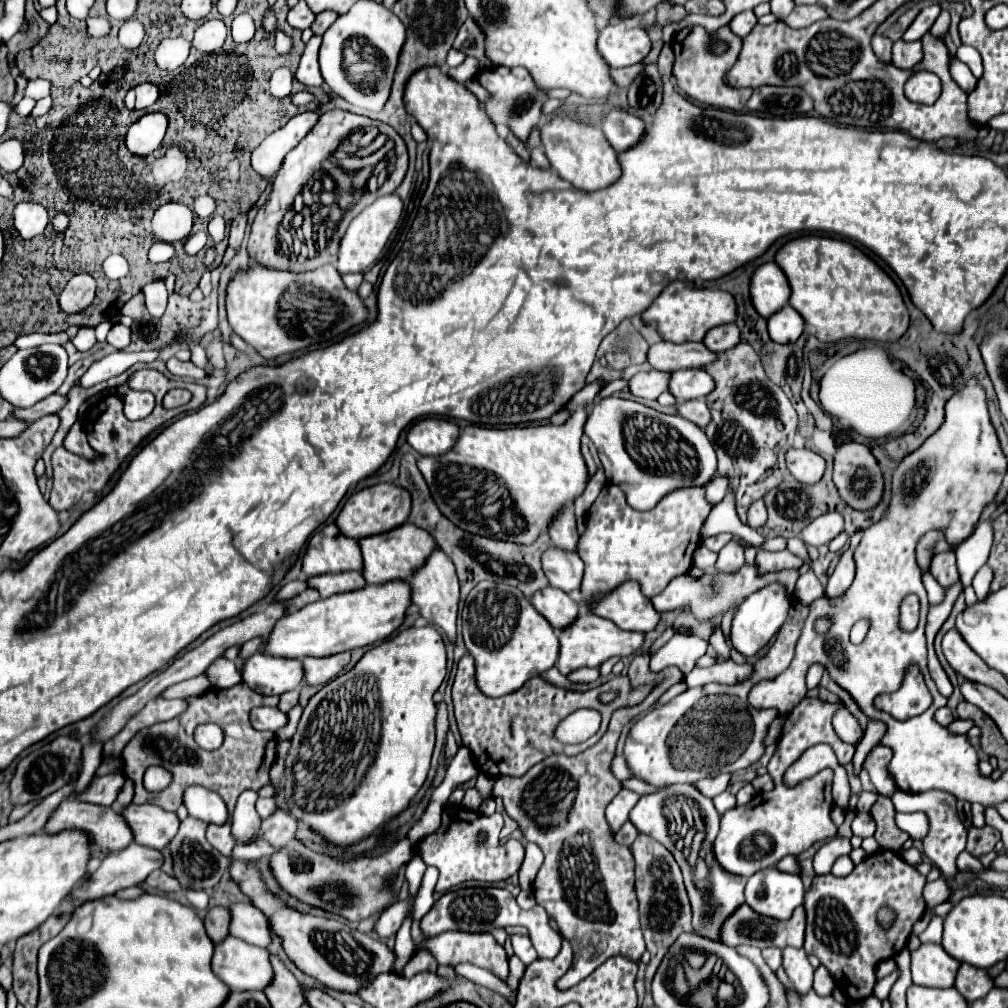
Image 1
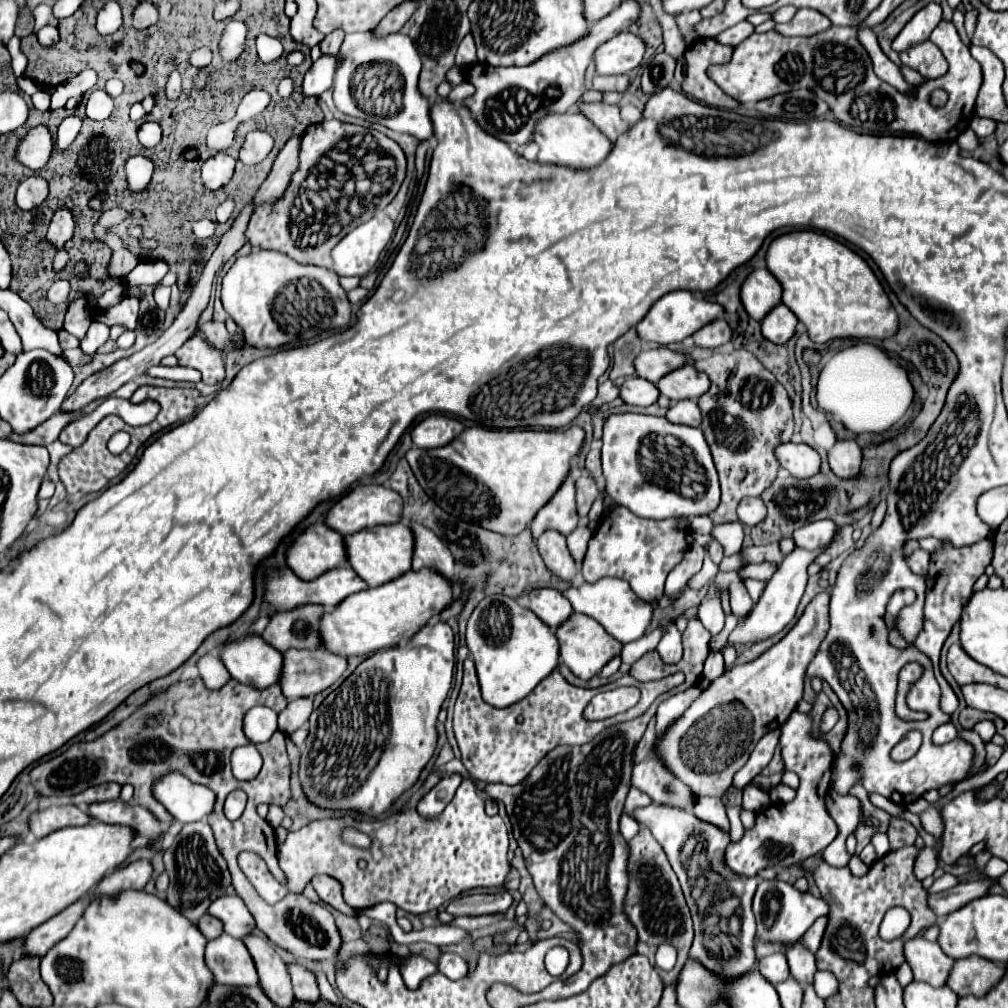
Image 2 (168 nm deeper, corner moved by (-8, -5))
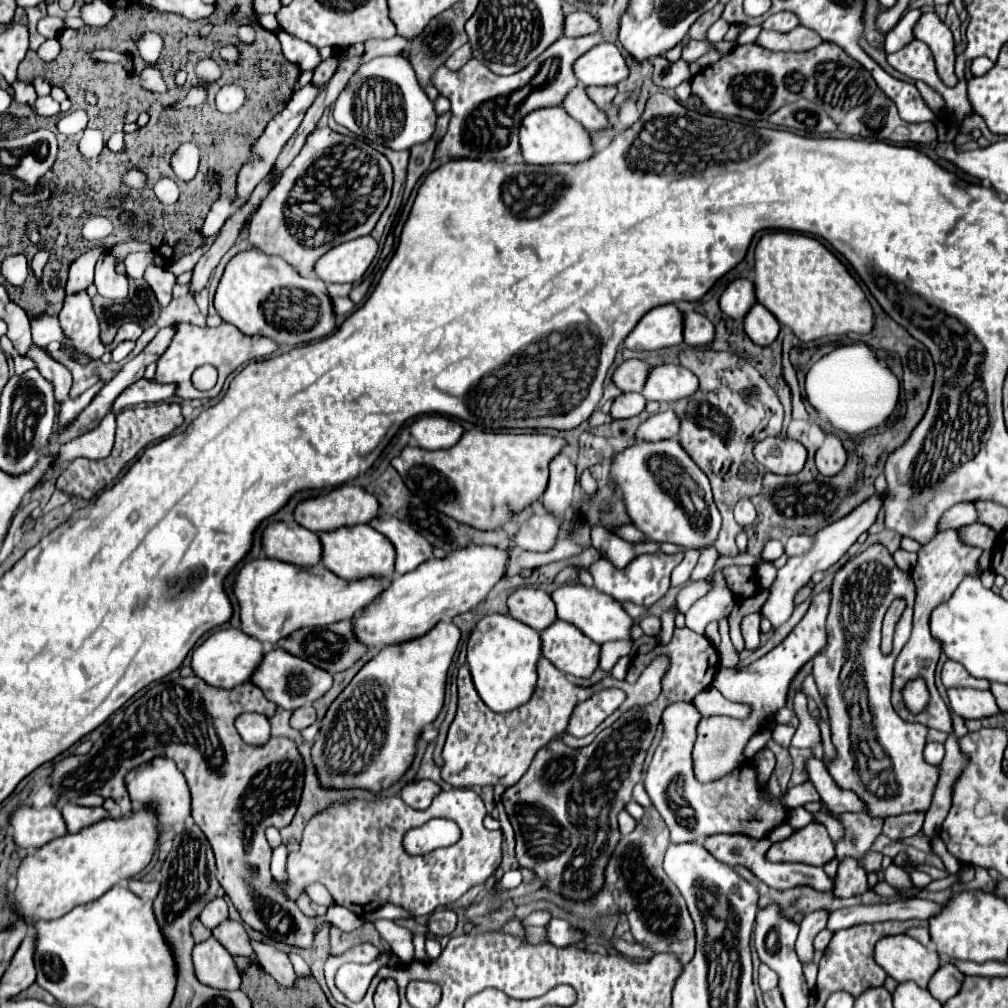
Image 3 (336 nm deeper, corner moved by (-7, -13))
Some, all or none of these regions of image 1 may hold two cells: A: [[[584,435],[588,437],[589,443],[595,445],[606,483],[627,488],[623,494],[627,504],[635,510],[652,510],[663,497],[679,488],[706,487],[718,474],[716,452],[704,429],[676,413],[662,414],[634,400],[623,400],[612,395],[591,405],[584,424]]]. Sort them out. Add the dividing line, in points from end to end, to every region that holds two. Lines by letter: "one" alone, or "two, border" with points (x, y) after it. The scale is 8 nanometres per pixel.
A: one

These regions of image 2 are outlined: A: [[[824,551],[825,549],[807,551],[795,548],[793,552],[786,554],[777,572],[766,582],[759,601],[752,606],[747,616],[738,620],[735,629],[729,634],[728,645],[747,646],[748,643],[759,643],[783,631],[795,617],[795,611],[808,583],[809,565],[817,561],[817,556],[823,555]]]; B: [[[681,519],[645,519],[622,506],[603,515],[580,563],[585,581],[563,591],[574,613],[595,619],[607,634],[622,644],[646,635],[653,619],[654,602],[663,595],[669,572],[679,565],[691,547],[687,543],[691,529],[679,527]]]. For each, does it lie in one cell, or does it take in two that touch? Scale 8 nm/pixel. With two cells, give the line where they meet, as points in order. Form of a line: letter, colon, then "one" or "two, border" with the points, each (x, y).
A: one
B: two, border (584, 582), (595, 582), (606, 576), (622, 578), (642, 600), (653, 603)

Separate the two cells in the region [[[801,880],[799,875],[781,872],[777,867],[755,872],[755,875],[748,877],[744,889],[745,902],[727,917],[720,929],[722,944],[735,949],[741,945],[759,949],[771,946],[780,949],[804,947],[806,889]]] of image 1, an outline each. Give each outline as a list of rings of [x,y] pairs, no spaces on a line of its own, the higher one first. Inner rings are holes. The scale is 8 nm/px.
[[[777,867],[767,868],[755,872],[755,875],[748,877],[744,889],[745,904],[750,906],[760,916],[767,916],[775,920],[790,920],[793,911],[798,906],[804,905],[806,889],[797,874],[781,872]]]
[[[743,903],[724,921],[722,929],[720,929],[720,939],[722,944],[735,949],[741,945],[755,946],[759,949],[771,946],[780,949],[786,947],[801,948],[804,947],[805,932],[806,911],[804,905],[795,908],[790,920],[781,921],[767,916],[760,916],[750,906]]]

